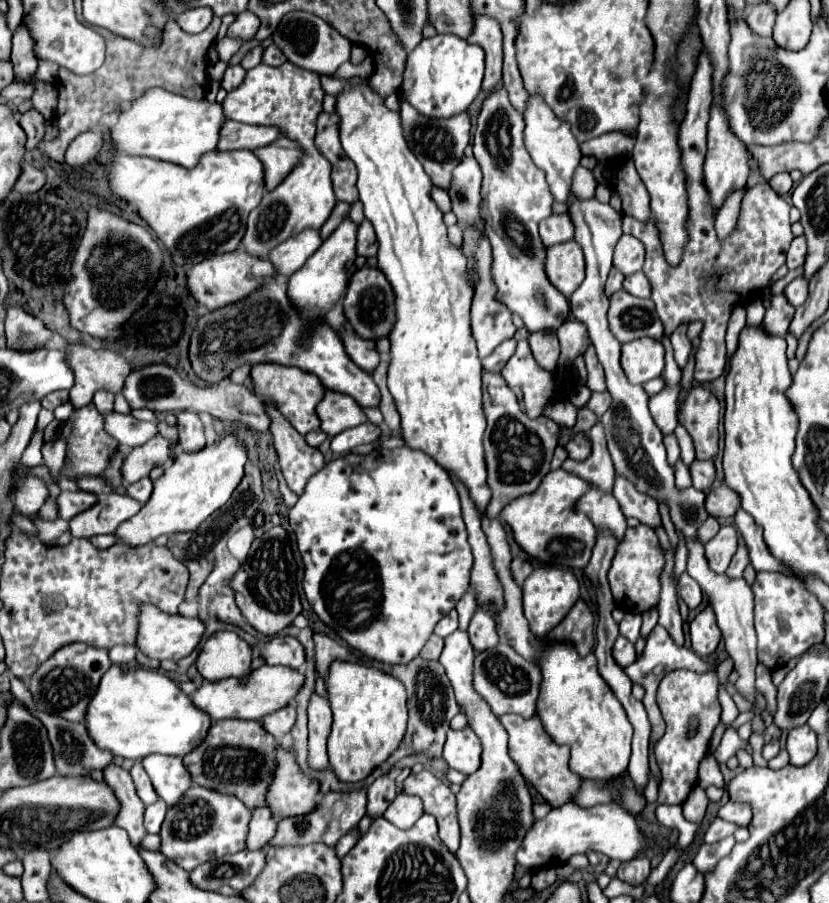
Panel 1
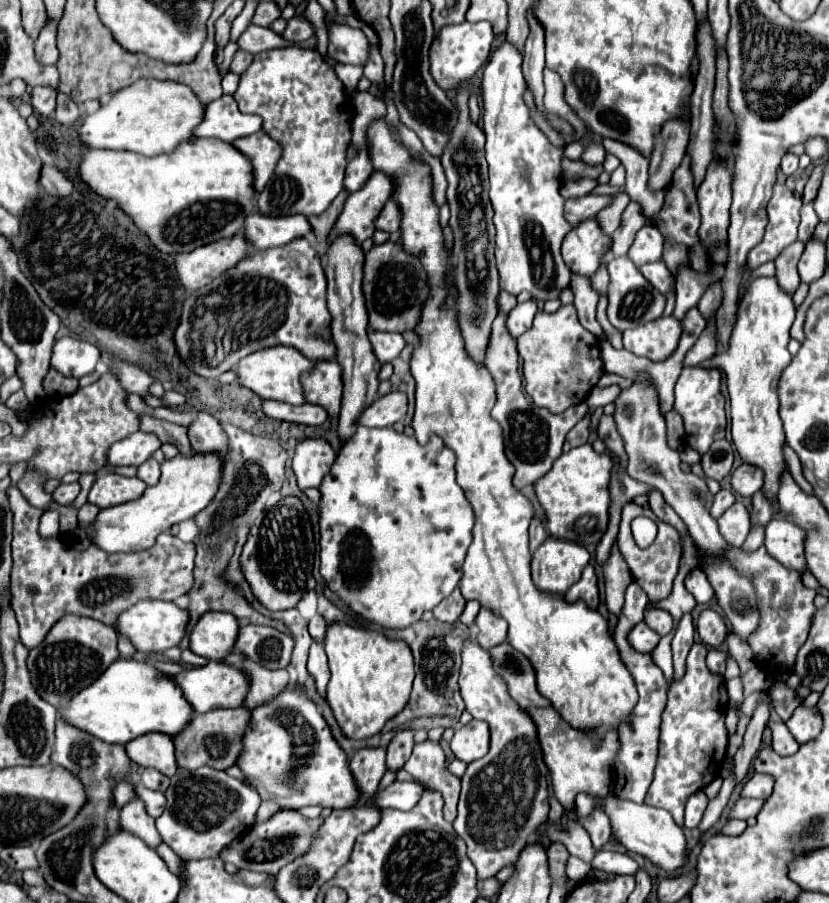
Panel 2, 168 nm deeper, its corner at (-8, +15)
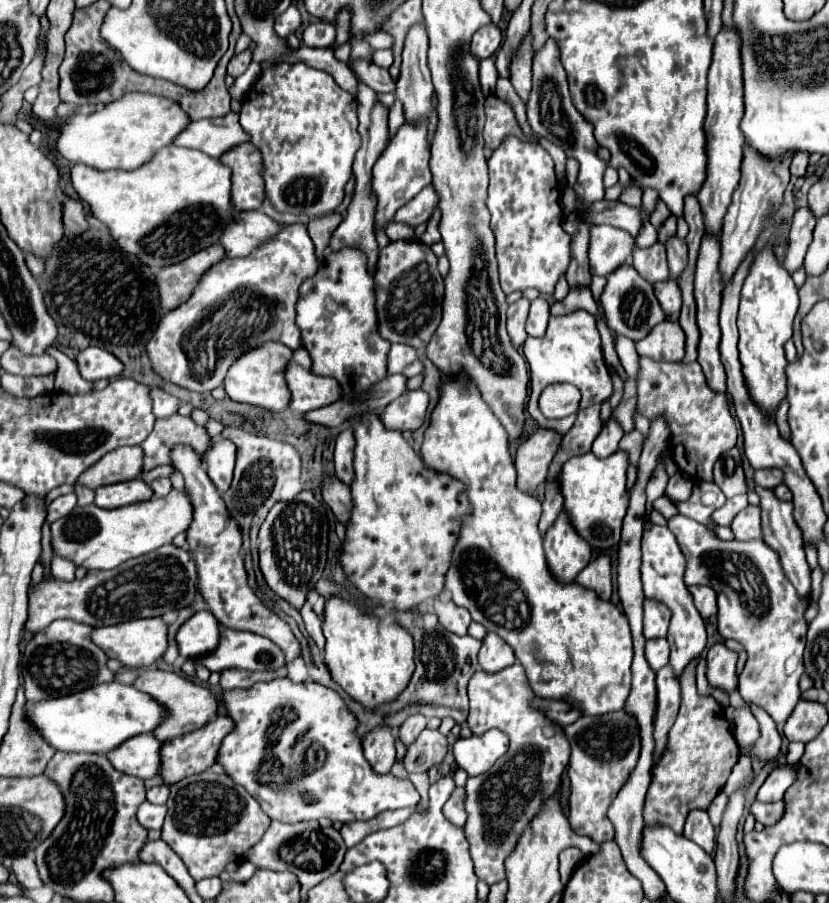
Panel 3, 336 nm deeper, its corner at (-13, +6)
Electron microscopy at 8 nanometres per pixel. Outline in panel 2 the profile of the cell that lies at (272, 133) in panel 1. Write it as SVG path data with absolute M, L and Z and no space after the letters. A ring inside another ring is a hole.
M223 95L209 103L201 125L193 131L193 137L215 137L225 143L233 143L239 137L253 135L261 129L261 117L243 115L231 95Z

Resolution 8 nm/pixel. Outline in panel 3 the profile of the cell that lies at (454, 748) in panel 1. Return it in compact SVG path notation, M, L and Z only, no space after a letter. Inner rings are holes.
M488 730L480 736L472 734L470 738L458 738L454 744L454 758L458 768L466 770L468 776L478 776L508 750L508 738L500 730Z

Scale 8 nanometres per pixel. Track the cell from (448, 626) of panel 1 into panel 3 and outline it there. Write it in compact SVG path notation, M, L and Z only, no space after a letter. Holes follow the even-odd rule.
M438 598L434 602L434 612L438 616L438 622L446 630L450 630L450 632L454 632L458 636L464 636L466 630L468 630L468 624L472 622L470 612L466 608L456 606L450 598Z

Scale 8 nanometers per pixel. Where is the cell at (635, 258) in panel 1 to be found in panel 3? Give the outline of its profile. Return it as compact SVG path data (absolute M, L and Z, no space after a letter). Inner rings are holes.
M656 242L650 248L634 248L632 264L646 282L654 284L660 280L670 280L668 262L666 262L666 246L660 242Z

